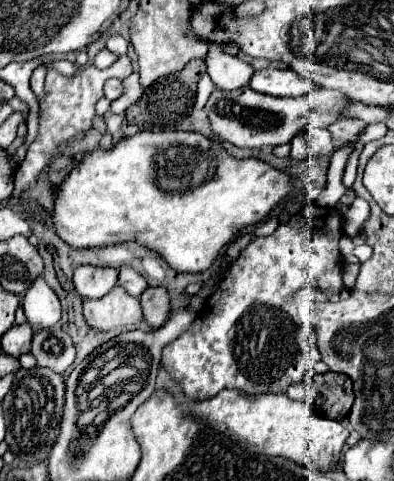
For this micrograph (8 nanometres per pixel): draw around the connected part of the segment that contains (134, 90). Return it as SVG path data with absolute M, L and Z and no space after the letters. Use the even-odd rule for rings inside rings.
M132 73L130 78L124 80L124 94L122 94L118 100L112 102L112 112L124 114L124 110L126 110L128 106L132 106L132 102L140 100L142 92L144 92L144 88L140 86L139 74Z

